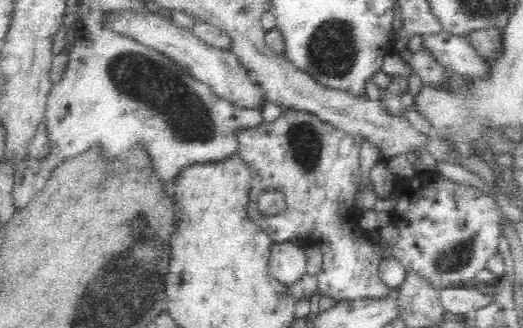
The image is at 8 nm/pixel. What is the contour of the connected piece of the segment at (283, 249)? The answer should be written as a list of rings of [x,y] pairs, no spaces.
[[[294,240],[273,242],[267,259],[269,273],[274,278],[290,284],[306,273],[308,256],[304,246]]]

